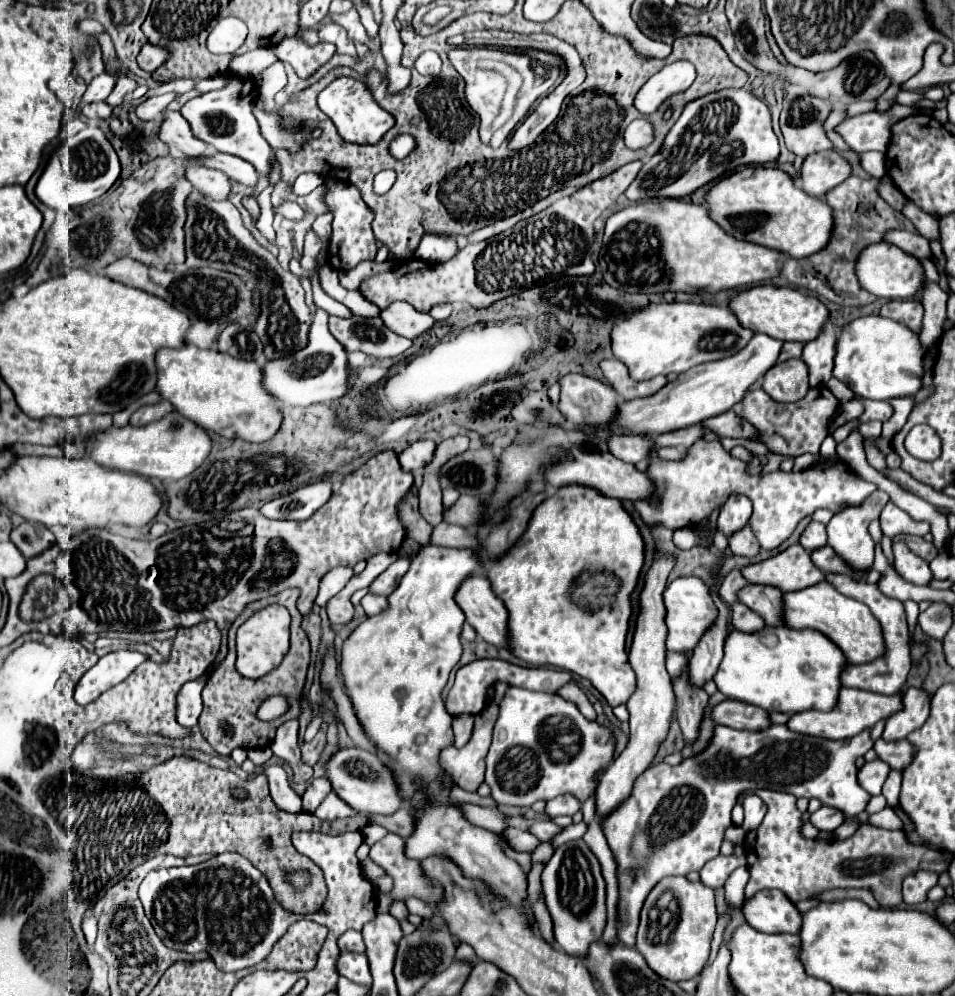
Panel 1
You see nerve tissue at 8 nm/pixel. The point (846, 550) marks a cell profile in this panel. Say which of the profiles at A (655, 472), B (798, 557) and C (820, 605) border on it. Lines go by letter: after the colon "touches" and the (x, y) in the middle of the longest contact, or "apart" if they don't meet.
A: touches (863, 500)
B: apart
C: apart

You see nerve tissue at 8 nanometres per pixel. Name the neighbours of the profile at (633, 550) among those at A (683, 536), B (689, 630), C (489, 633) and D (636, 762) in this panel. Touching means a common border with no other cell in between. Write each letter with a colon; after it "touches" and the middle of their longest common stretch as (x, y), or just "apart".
A: apart
B: apart
C: touches (503, 605)
D: touches (635, 677)

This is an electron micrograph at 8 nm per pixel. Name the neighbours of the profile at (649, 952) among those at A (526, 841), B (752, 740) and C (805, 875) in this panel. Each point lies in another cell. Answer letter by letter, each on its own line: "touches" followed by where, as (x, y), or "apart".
A: apart
B: touches (645, 900)
C: apart

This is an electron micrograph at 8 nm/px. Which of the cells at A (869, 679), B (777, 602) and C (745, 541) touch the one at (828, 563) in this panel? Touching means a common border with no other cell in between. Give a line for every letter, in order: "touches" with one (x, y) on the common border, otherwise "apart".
A: touches (845, 575)
B: apart
C: apart

